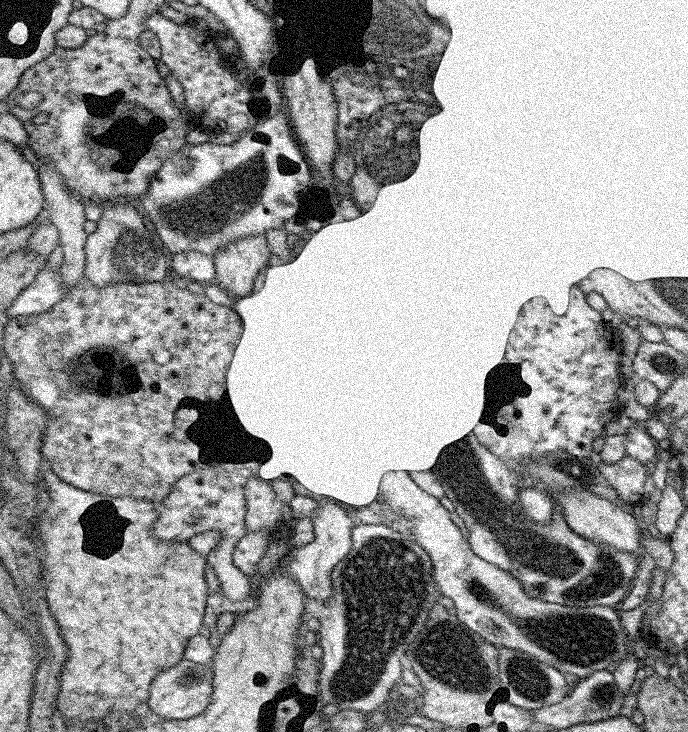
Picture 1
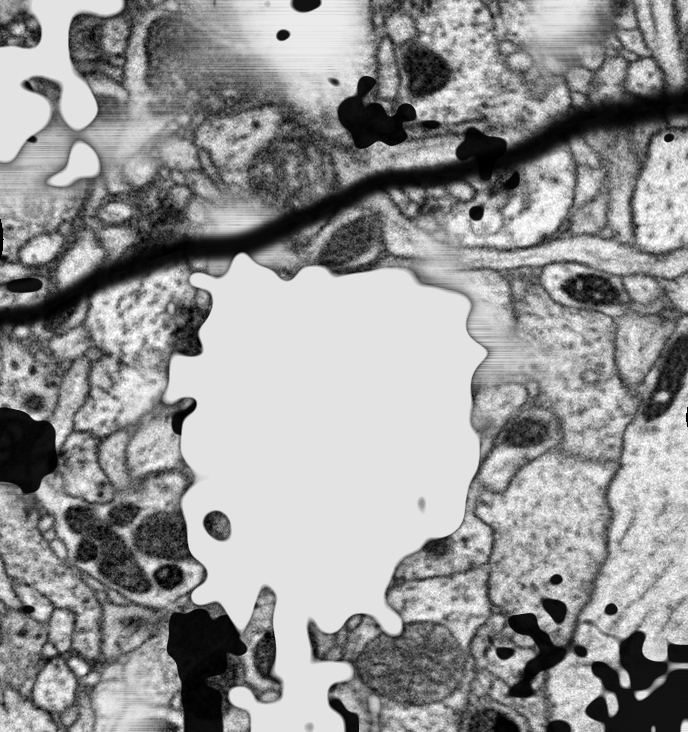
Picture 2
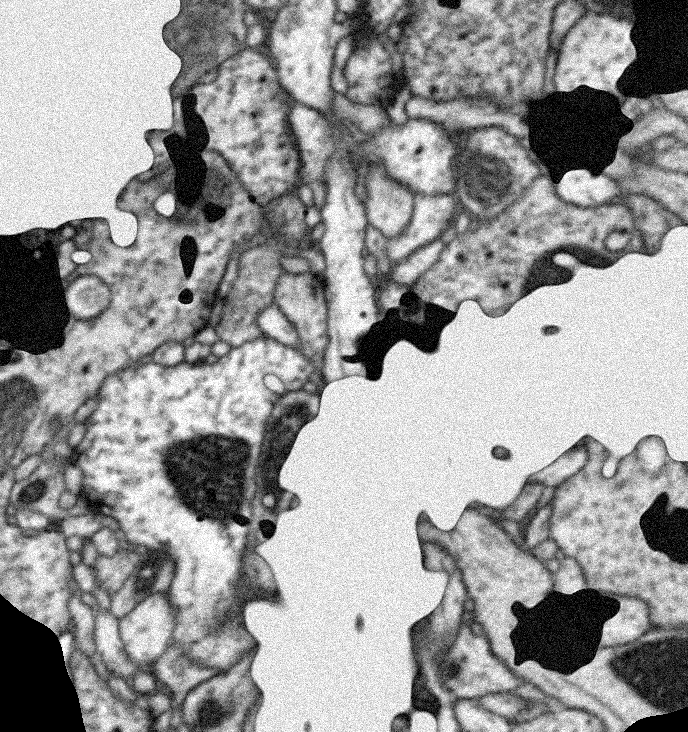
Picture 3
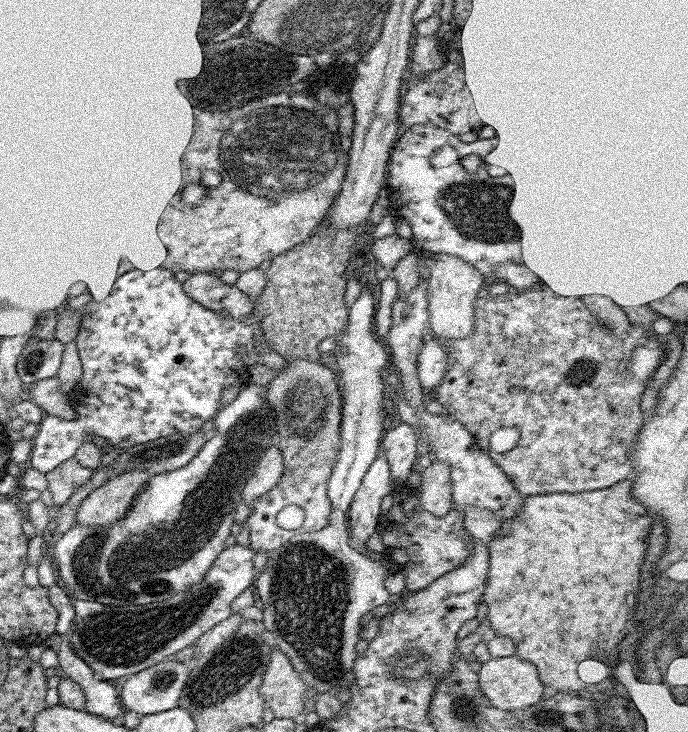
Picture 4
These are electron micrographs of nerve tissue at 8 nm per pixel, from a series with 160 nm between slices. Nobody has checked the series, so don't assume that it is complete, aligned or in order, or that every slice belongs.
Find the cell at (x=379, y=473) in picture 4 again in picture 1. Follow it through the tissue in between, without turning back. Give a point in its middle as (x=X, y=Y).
(x=312, y=565)

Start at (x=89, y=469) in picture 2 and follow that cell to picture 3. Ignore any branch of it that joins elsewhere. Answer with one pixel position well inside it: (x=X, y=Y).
(x=112, y=573)

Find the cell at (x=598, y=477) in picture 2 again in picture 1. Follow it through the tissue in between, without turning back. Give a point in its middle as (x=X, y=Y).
(x=125, y=605)

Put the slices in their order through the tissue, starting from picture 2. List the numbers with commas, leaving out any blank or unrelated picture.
2, 4, 1, 3

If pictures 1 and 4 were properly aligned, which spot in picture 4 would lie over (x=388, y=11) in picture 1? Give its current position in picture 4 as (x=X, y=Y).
(x=299, y=11)

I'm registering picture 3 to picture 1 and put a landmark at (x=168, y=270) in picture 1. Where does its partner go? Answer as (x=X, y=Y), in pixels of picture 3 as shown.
(x=472, y=213)

